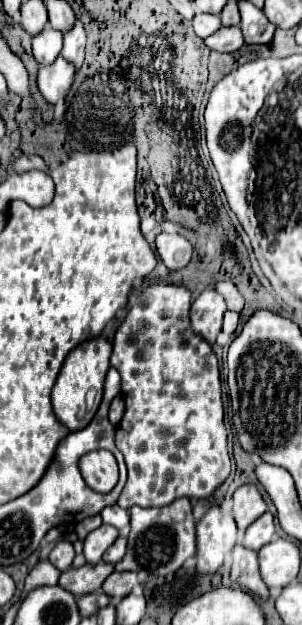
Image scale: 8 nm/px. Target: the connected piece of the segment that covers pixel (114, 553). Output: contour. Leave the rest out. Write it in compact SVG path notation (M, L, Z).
M117 538L117 542L113 546L109 546L109 550L103 554L103 562L109 564L117 564L123 556L125 556L125 546L127 546L127 538Z

